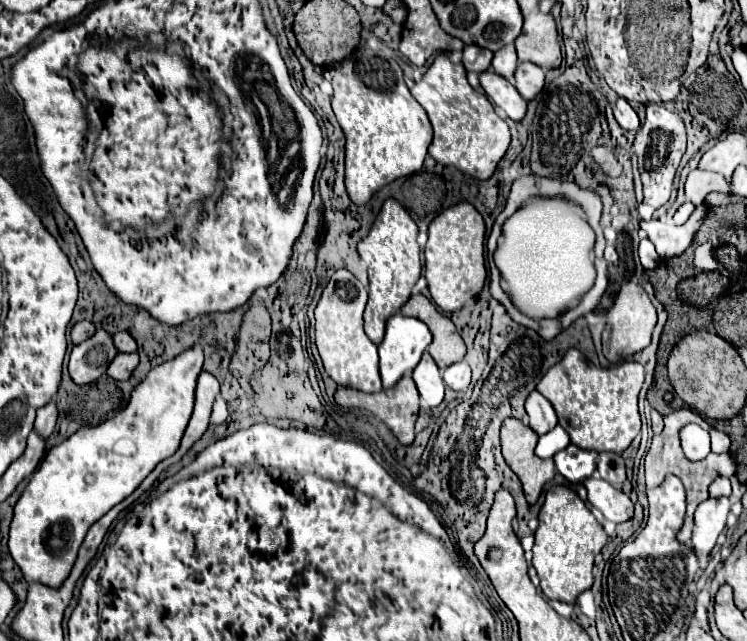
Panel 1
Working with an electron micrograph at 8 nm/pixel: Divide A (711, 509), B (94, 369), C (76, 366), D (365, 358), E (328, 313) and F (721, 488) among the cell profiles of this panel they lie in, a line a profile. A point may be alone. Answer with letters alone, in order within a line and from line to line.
A
B C
D E
F

